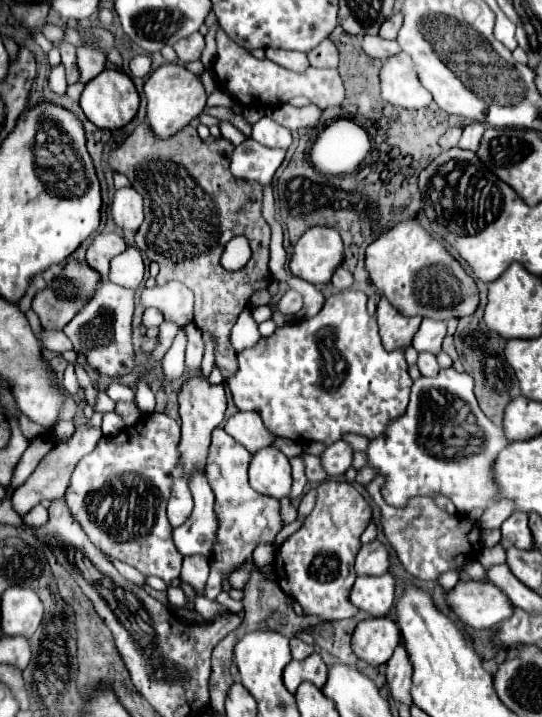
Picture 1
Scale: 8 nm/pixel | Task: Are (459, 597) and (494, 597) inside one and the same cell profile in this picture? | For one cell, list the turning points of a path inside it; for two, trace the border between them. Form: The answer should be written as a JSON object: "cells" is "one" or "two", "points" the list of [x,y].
{"cells":"one","points":[[480,603]]}

